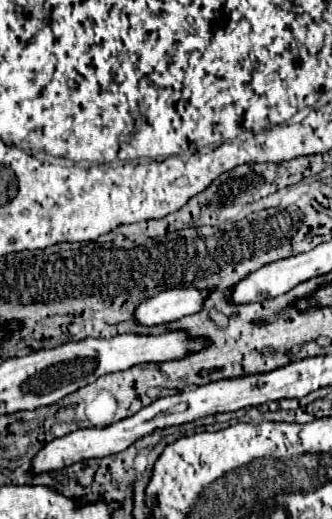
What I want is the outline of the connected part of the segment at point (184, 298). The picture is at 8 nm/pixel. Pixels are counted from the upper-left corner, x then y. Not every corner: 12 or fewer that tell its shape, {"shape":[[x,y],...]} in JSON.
{"shape":[[172,288],[142,302],[136,322],[168,324],[202,310],[210,288]]}

